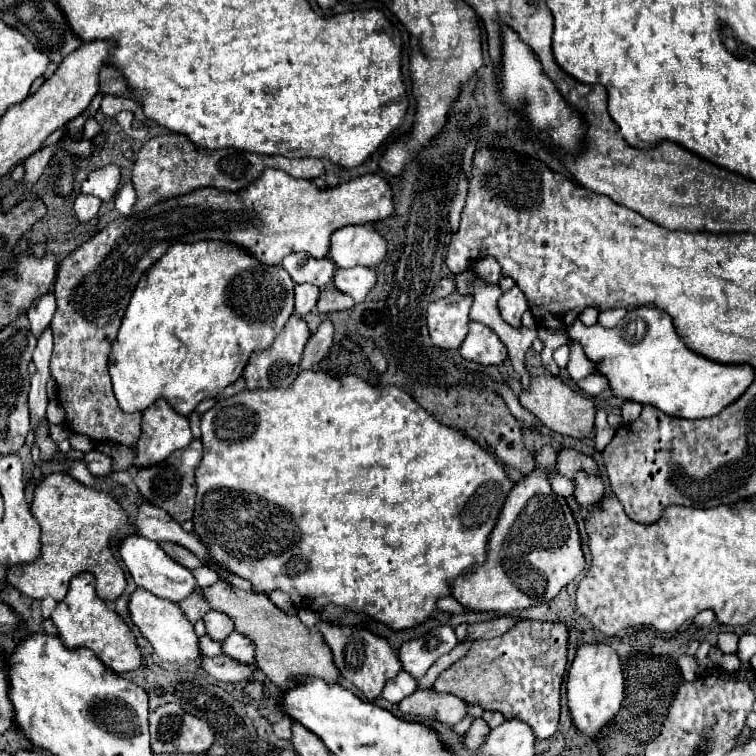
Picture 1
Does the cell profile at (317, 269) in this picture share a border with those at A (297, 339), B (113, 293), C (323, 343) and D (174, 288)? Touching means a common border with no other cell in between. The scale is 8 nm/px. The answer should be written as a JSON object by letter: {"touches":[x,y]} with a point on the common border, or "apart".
{"A":"apart","B":{"touches":[306,253]},"C":"apart","D":{"touches":[288,273]}}

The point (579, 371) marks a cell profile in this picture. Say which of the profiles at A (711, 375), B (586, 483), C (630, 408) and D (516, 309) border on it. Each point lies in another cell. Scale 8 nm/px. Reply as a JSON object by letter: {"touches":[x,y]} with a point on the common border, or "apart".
{"A":{"touches":[584,352]},"B":"apart","C":"apart","D":"apart"}

